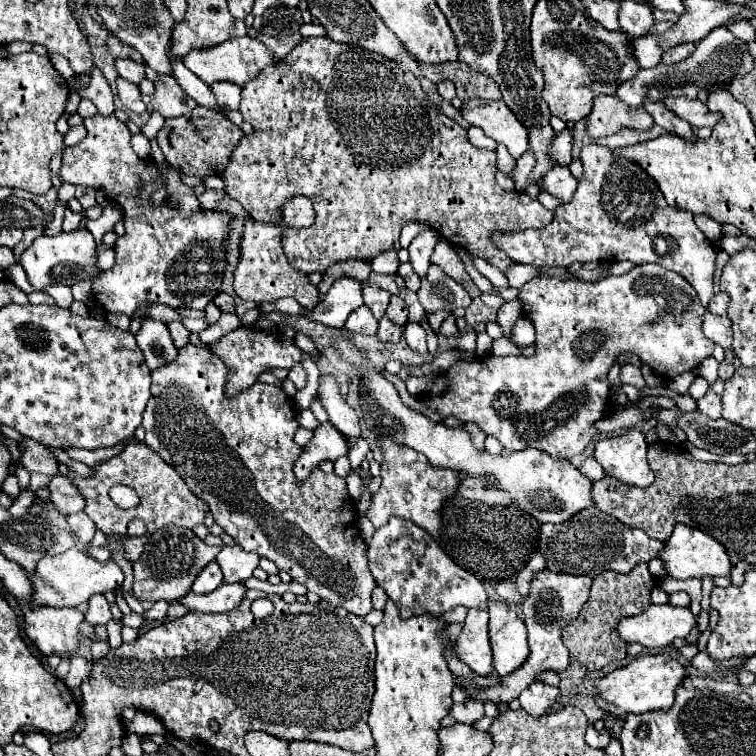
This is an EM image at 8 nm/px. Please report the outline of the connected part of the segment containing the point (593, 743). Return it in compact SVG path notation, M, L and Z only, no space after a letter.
M588 725L588 729L586 729L586 743L588 743L590 747L600 747L600 749L604 749L604 747L608 745L608 741L610 741L610 733L608 733L606 729L596 731L592 725Z

